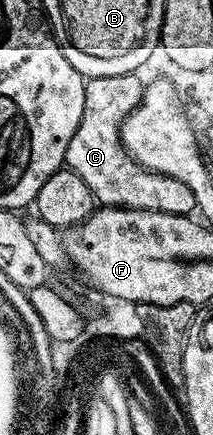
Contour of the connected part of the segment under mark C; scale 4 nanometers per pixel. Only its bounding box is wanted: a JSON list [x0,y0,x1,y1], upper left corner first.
[66,73,195,215]

